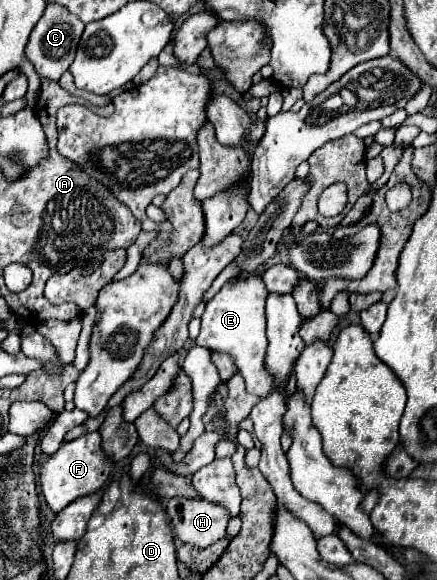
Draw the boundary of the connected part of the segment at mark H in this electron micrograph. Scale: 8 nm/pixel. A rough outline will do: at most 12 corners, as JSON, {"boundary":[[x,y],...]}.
{"boundary":[[172,497],[176,535],[200,549],[224,537],[226,507],[204,497]]}

